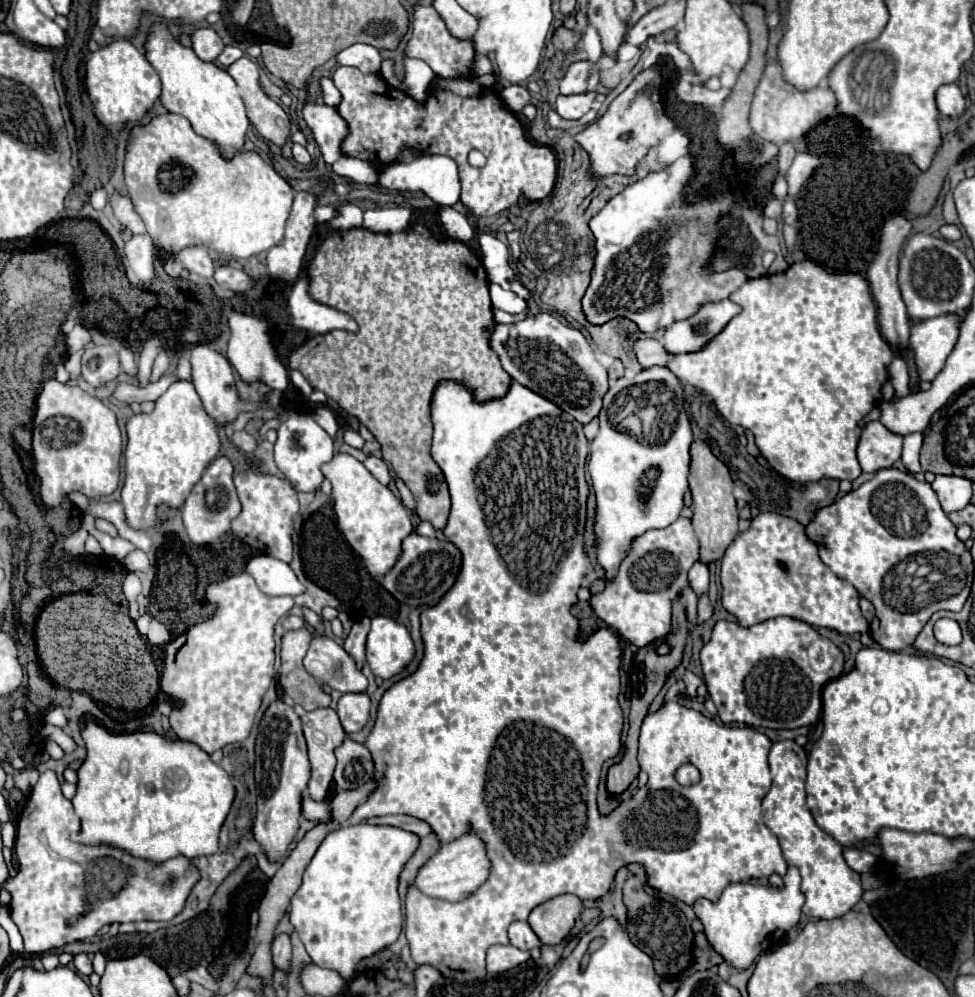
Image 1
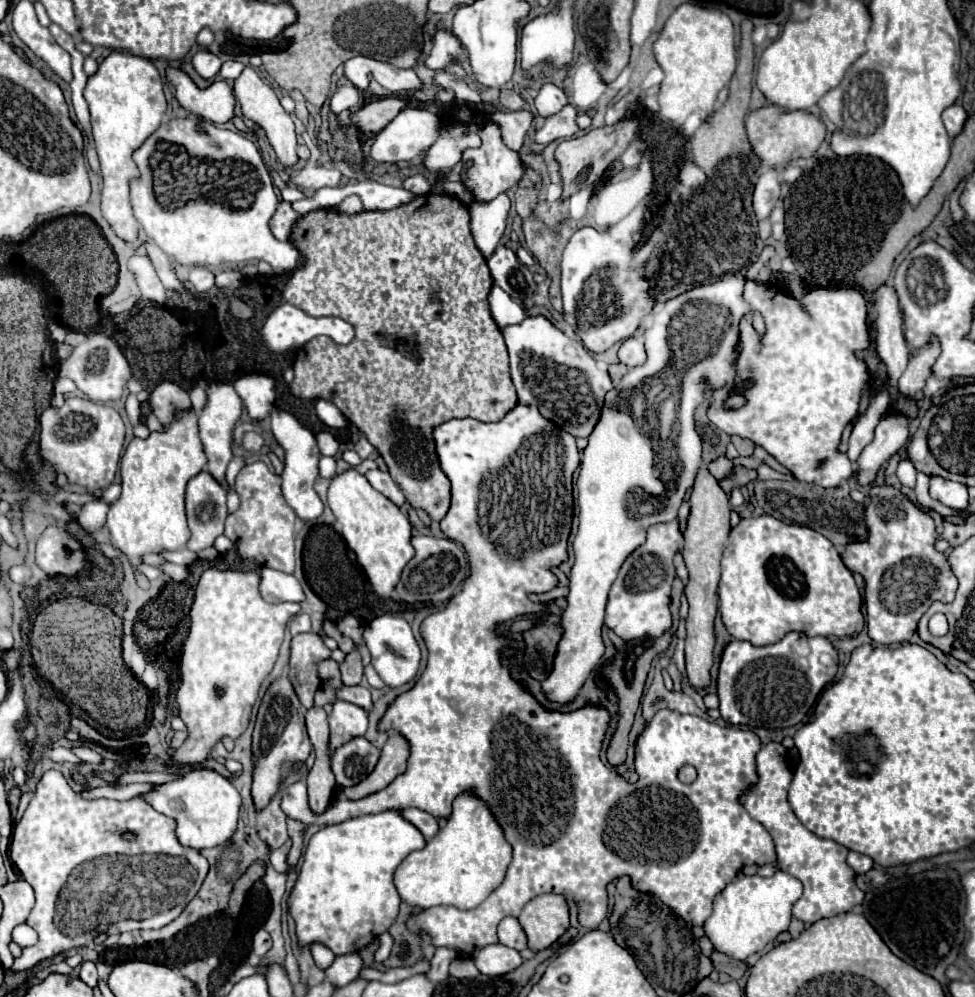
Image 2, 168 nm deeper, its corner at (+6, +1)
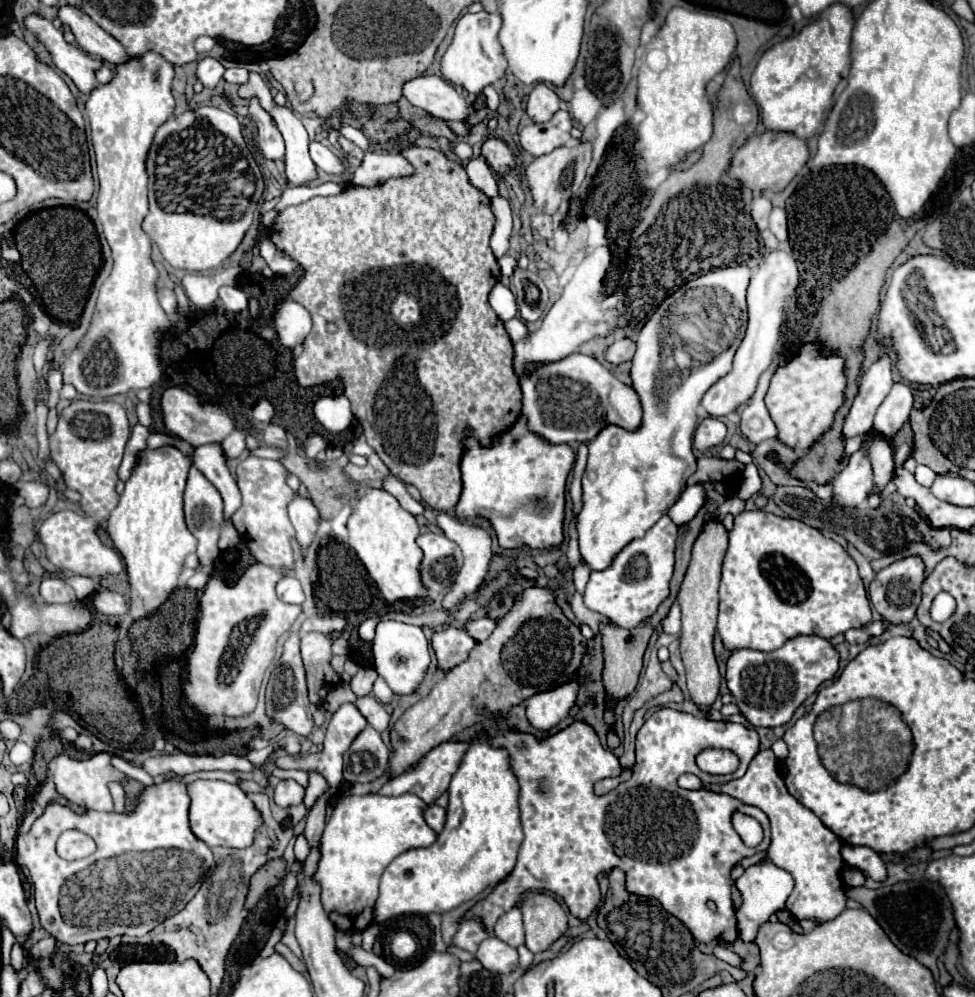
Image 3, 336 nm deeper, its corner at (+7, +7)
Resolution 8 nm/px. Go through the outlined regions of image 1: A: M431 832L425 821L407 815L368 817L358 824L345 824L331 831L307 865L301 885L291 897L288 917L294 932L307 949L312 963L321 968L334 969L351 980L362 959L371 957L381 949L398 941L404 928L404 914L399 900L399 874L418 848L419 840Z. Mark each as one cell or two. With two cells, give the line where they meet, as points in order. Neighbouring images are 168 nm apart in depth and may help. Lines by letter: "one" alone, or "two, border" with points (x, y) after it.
A: two, border (362, 822), (367, 824), (387, 824), (402, 828), (412, 832), (419, 838)

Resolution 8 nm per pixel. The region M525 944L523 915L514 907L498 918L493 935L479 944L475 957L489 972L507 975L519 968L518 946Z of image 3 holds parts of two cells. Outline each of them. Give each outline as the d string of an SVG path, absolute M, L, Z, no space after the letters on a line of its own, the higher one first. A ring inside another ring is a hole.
M514 907L498 918L493 935L513 948L518 949L518 946L525 944L523 915L520 907Z
M489 935L489 938L479 944L475 952L475 957L483 969L498 973L499 976L510 974L519 968L518 955L517 948L509 946L496 935Z

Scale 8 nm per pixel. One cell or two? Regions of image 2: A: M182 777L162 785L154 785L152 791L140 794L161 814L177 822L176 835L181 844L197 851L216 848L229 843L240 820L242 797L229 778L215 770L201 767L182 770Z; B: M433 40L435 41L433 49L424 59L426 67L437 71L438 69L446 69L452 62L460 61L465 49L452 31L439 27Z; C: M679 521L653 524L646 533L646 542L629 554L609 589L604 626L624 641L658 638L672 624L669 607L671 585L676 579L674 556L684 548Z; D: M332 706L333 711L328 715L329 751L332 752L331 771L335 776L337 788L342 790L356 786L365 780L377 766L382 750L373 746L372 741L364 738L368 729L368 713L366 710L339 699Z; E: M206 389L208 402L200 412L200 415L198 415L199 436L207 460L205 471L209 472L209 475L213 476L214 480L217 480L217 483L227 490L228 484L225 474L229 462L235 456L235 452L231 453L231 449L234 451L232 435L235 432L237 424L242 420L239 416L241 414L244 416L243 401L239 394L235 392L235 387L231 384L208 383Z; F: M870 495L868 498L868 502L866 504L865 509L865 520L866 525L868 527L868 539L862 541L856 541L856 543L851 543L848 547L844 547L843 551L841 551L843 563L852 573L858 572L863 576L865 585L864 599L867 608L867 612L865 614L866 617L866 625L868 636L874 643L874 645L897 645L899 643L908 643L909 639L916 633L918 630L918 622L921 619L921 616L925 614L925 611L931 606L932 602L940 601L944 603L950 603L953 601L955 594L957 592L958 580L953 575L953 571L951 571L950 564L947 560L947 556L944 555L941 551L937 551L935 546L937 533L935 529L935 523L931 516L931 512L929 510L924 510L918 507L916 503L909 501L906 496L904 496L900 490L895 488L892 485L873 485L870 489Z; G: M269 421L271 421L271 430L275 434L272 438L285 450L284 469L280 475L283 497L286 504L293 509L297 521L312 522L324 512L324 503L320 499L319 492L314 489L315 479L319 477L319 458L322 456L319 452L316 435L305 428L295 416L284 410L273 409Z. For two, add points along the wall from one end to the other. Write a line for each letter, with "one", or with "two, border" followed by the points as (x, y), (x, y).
A: one
B: one
C: one
D: two, border (363, 737), (351, 738), (332, 753)
E: one
F: one
G: one

